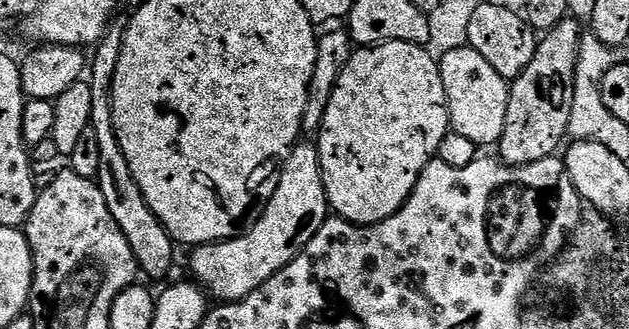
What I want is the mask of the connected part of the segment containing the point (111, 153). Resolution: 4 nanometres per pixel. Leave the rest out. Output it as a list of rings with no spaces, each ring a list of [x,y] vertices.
[[[110,23],[101,39],[97,41],[87,64],[87,83],[91,86],[91,122],[90,129],[95,134],[95,142],[99,142],[99,174],[95,183],[107,202],[107,210],[111,210],[111,218],[115,218],[115,226],[123,230],[123,238],[127,238],[127,246],[137,259],[137,267],[153,280],[161,280],[173,268],[173,248],[175,241],[159,222],[159,218],[147,206],[143,198],[143,190],[139,190],[139,182],[135,182],[135,174],[131,174],[131,166],[127,166],[127,154],[123,154],[123,146],[119,146],[119,138],[113,125],[113,79],[115,70],[119,70],[119,54],[123,54],[123,38],[125,24]]]

